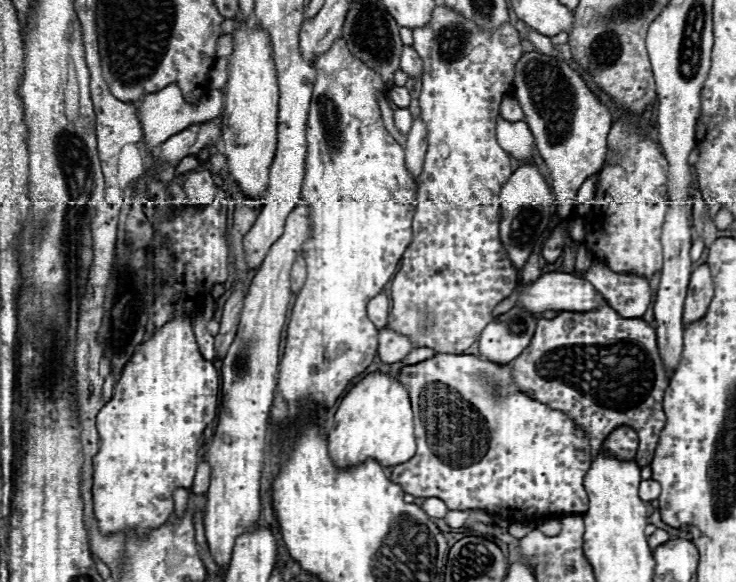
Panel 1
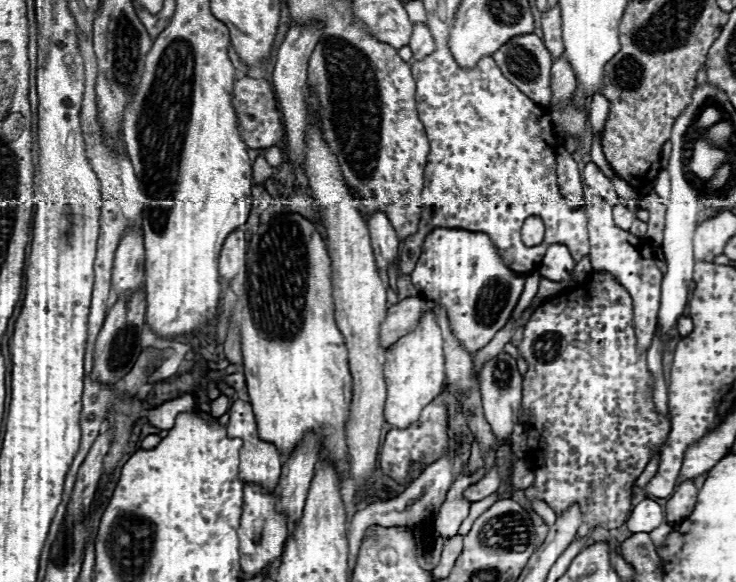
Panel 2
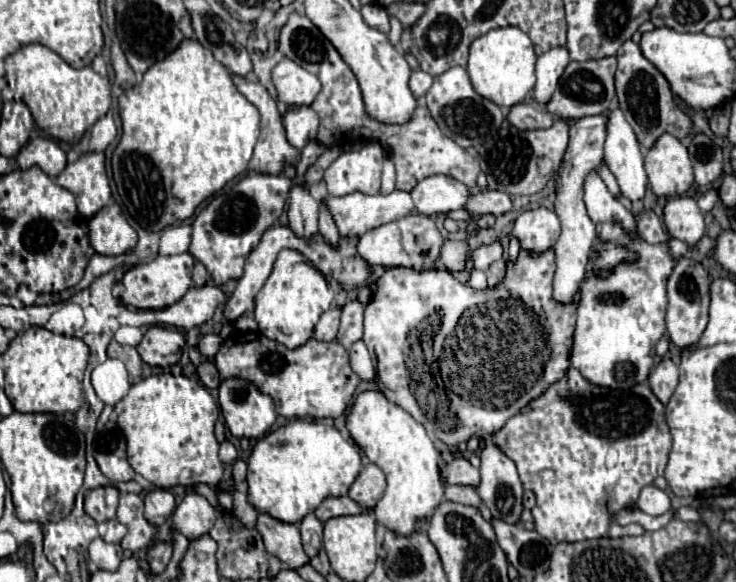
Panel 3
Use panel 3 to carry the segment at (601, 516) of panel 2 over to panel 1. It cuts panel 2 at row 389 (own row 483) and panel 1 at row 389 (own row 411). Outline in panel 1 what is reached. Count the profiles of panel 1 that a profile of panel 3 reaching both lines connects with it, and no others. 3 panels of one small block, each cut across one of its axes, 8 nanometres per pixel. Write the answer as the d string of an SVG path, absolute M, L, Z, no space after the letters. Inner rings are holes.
M610 306L592 312L560 312L552 320L540 318L530 346L512 366L520 392L564 412L586 430L592 456L616 426L630 426L640 438L636 462L640 466L652 462L658 434L666 424L662 396L668 378L658 354L656 332L648 322L620 318Z

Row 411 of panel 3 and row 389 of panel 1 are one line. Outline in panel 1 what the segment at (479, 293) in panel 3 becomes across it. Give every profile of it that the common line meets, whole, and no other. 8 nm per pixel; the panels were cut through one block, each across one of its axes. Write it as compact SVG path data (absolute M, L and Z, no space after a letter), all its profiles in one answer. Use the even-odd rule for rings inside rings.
M436 354L430 360L418 362L414 366L404 366L398 374L398 382L408 390L410 396L410 404L412 404L412 412L414 412L414 434L416 434L416 444L418 450L414 454L412 460L394 466L392 472L392 482L400 484L402 490L406 494L412 494L416 498L428 498L428 496L436 496L440 498L448 510L486 510L488 514L496 514L502 516L510 522L534 522L536 526L542 524L544 520L564 514L584 514L589 507L589 498L584 490L584 474L590 466L590 444L586 438L586 432L574 424L566 414L552 410L548 404L536 402L532 398L528 398L526 394L520 392L520 388L514 384L512 378L512 364L498 364L498 362L490 362L482 356L474 356L474 354Z

